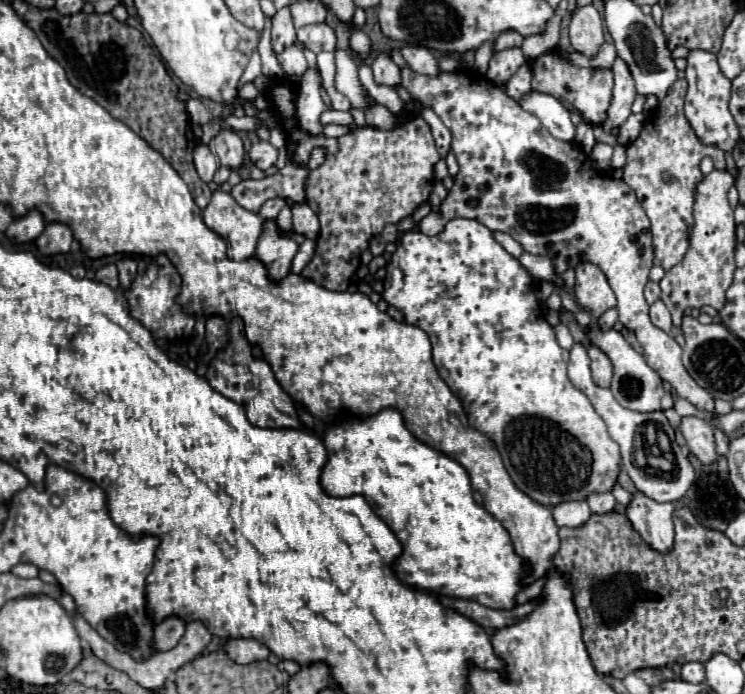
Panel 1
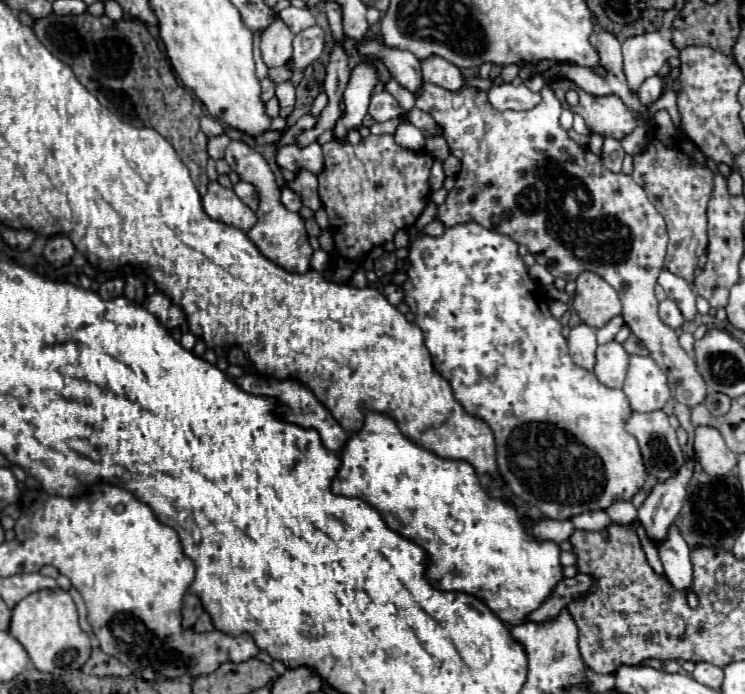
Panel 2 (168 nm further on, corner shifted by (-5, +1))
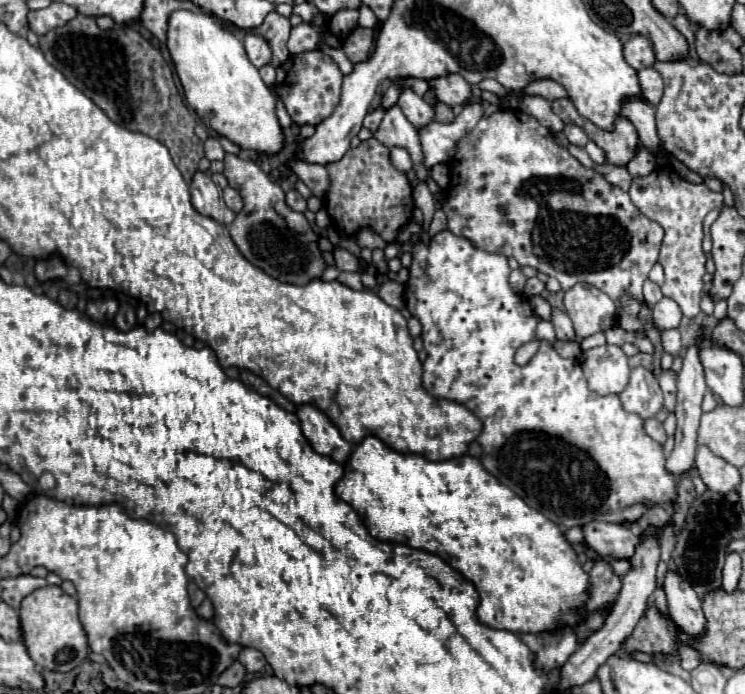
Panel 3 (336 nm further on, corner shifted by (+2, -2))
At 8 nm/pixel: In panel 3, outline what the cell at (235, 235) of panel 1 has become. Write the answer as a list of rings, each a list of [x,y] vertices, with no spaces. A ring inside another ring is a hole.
[[[198,171],[194,175],[190,183],[190,195],[192,195],[192,205],[198,213],[212,217],[224,225],[230,225],[234,221],[236,213],[224,205],[222,189],[214,185],[214,181],[206,173]]]

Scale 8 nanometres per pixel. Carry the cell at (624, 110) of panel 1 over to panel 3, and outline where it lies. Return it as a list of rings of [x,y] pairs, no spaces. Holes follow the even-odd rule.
[[[632,35],[624,43],[624,59],[628,61],[628,65],[632,65],[632,69],[640,71],[656,63],[656,51],[644,35]]]

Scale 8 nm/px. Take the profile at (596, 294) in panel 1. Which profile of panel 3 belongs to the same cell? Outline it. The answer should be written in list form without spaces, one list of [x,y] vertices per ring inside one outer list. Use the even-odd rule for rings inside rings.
[[[574,285],[564,295],[564,307],[574,323],[578,339],[590,337],[598,331],[606,331],[616,317],[616,305],[612,299],[594,285]]]

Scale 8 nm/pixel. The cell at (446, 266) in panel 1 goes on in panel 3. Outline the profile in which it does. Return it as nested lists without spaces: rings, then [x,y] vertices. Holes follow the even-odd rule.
[[[448,229],[434,235],[430,239],[430,243],[418,241],[412,247],[410,279],[406,283],[406,307],[422,323],[422,341],[424,341],[424,351],[428,353],[428,357],[424,361],[424,377],[422,377],[424,389],[438,399],[448,399],[448,401],[456,401],[460,405],[466,405],[482,421],[484,429],[482,429],[482,435],[478,437],[478,443],[482,447],[482,459],[480,461],[482,461],[484,469],[488,473],[492,473],[502,485],[508,485],[526,505],[540,509],[540,513],[544,513],[550,521],[556,521],[556,525],[560,525],[562,529],[586,525],[594,519],[610,521],[610,523],[622,523],[626,519],[636,521],[648,505],[662,505],[662,507],[670,505],[676,499],[676,477],[664,469],[664,463],[666,463],[664,451],[656,441],[652,441],[644,433],[642,419],[634,413],[624,411],[618,395],[604,395],[602,397],[602,395],[590,391],[586,377],[580,369],[580,363],[576,359],[562,359],[548,341],[540,341],[540,349],[536,353],[536,357],[530,359],[528,365],[520,367],[520,365],[514,363],[516,349],[522,347],[524,343],[532,341],[532,339],[536,339],[536,325],[540,323],[540,319],[532,311],[528,299],[524,295],[516,293],[510,287],[508,279],[510,279],[510,267],[508,267],[508,261],[506,261],[504,255],[488,253],[488,251],[472,245],[472,241],[468,241],[466,237],[458,237],[458,235],[450,233]]]

